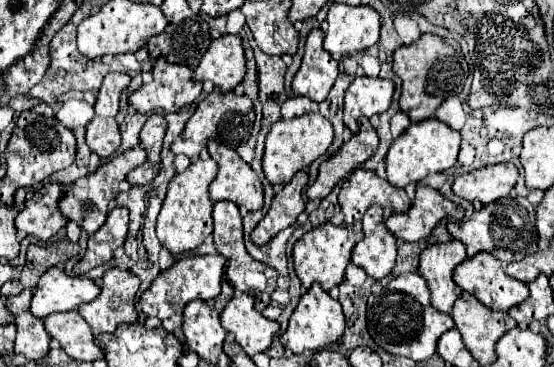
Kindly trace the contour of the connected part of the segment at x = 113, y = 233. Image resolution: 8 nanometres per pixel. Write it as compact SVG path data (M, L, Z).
M116 206L108 214L104 226L94 236L88 238L86 254L76 264L76 272L84 274L100 264L106 264L112 258L114 250L124 244L126 232L128 232L128 208Z

